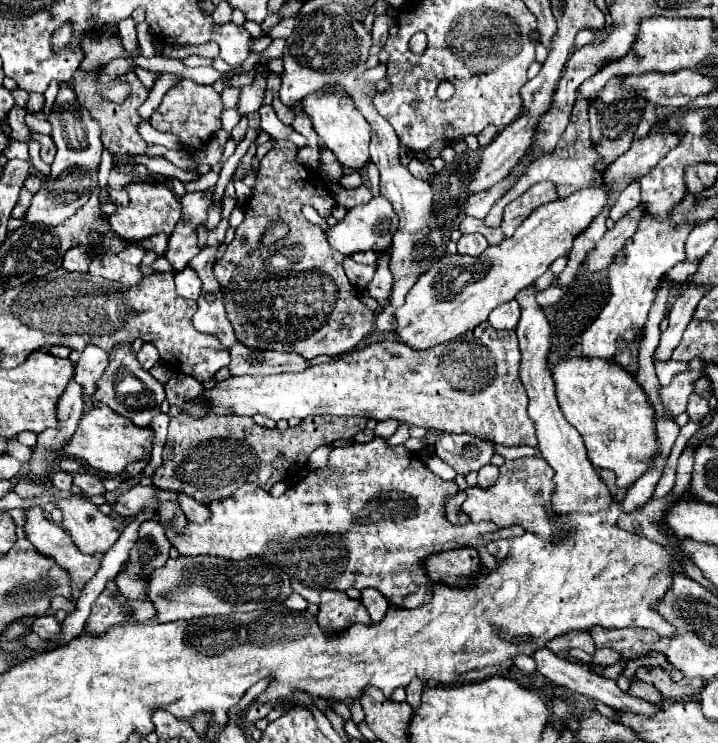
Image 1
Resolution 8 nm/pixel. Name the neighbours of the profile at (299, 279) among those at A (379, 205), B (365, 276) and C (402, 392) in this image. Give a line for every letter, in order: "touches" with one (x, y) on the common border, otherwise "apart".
A: touches (327, 241)
B: touches (348, 278)
C: touches (349, 351)

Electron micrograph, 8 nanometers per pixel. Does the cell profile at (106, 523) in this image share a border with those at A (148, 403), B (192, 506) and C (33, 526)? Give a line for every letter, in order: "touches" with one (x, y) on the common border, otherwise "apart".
A: apart
B: apart
C: touches (75, 544)

